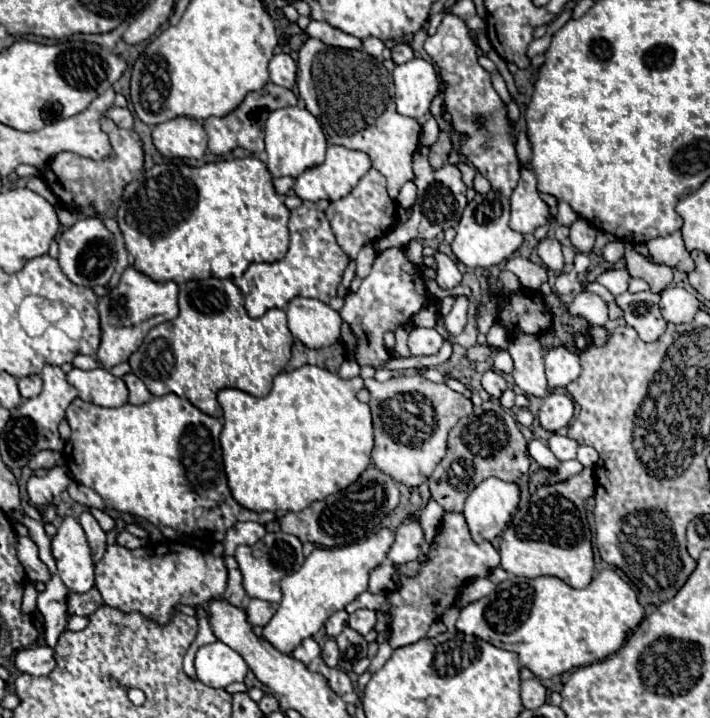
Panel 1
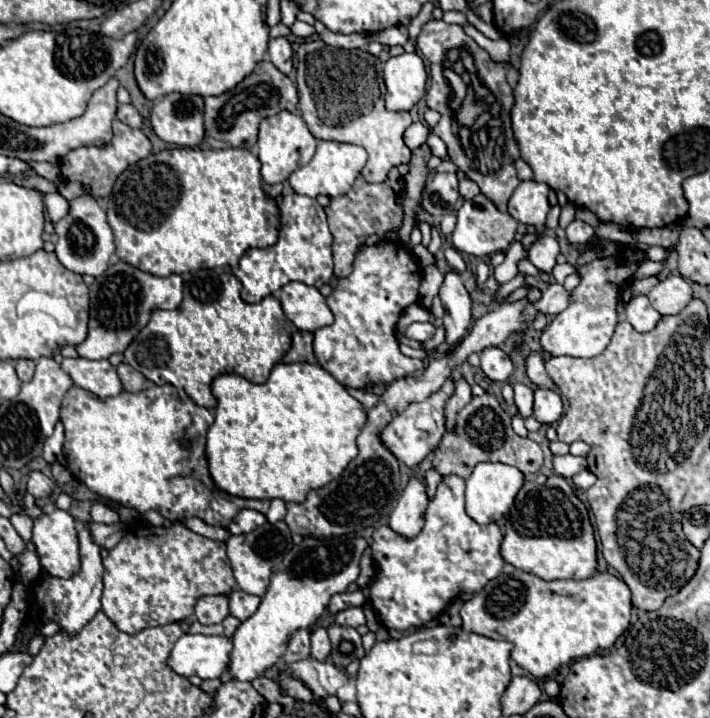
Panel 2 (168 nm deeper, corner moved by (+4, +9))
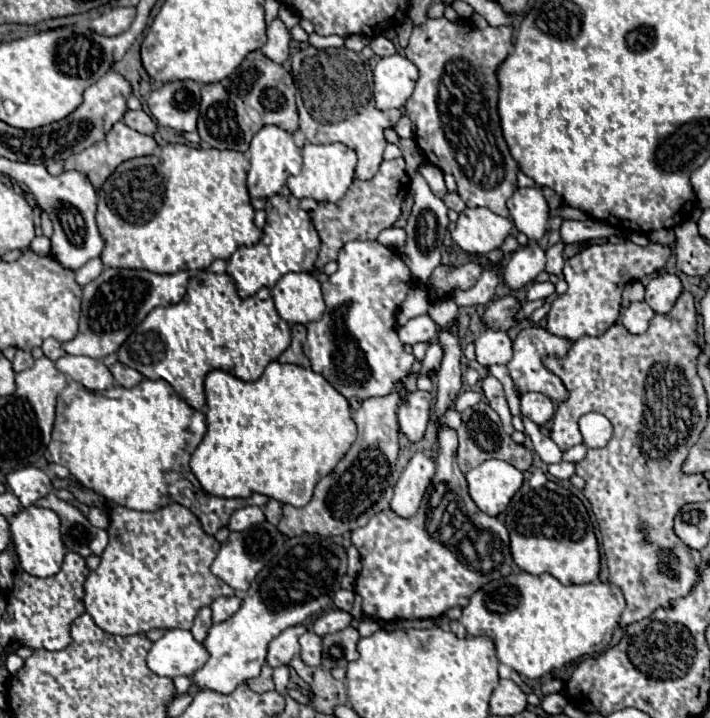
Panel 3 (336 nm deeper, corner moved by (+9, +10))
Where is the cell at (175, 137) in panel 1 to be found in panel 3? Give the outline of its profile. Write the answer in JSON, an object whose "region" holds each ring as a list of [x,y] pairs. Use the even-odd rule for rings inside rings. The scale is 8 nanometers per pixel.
{"region":[[[174,80],[166,82],[162,88],[154,90],[148,98],[148,108],[160,126],[174,128],[178,134],[194,132],[200,108],[200,84],[194,80]]]}

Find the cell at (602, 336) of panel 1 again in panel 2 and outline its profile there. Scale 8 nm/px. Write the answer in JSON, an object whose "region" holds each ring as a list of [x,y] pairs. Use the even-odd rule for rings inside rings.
{"region":[[[625,247],[621,257],[613,259],[597,259],[593,263],[587,263],[579,267],[581,283],[573,289],[571,305],[561,311],[543,331],[541,335],[541,347],[551,357],[597,357],[605,351],[613,337],[613,329],[617,325],[617,291],[623,285],[631,283],[631,275],[635,267],[645,261],[645,253],[639,249]]]}

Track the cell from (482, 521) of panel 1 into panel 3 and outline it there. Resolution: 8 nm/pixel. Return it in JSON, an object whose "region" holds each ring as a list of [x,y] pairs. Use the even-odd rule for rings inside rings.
{"region":[[[486,460],[466,474],[470,496],[478,508],[490,516],[506,510],[512,496],[520,490],[524,476],[504,460]]]}

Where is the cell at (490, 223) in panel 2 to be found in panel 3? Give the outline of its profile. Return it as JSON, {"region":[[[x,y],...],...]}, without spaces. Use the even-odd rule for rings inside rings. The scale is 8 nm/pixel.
{"region":[[[466,208],[460,212],[452,240],[464,252],[488,254],[502,246],[510,230],[512,222],[508,218],[502,218],[488,208]]]}

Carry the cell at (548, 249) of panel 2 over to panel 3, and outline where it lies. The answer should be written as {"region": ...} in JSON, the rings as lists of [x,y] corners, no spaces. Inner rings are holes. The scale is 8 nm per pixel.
{"region":[[[530,242],[528,246],[520,246],[504,266],[504,284],[508,290],[520,290],[536,280],[540,272],[544,272],[546,256],[544,250]]]}

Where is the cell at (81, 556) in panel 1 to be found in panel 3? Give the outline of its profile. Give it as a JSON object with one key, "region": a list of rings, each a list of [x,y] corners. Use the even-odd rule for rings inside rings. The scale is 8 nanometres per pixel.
{"region":[[[28,506],[18,510],[10,520],[10,538],[14,544],[14,554],[18,558],[18,564],[30,576],[46,578],[58,574],[66,548],[62,546],[60,538],[60,518],[52,510],[40,506]]]}

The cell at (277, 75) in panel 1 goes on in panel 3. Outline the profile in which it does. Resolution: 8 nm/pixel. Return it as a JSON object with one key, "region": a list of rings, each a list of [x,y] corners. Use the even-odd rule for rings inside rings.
{"region":[[[276,18],[270,26],[268,26],[268,42],[260,48],[262,54],[266,54],[270,60],[282,64],[288,58],[290,52],[290,32],[288,28],[282,24],[280,18]]]}

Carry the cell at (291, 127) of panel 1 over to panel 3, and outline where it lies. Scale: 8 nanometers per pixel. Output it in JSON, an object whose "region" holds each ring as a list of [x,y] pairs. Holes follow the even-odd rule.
{"region":[[[264,126],[250,144],[250,170],[248,170],[248,180],[246,180],[246,188],[250,198],[272,198],[276,196],[284,184],[288,176],[296,176],[300,172],[302,166],[302,154],[300,148],[294,144],[294,136],[284,132],[278,126]]]}

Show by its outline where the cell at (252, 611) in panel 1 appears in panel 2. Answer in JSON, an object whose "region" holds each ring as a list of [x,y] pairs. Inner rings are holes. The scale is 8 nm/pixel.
{"region":[[[235,589],[229,595],[229,611],[231,611],[231,615],[235,615],[241,621],[249,619],[257,611],[259,603],[261,603],[261,597],[249,595],[249,593],[241,591],[241,589]]]}

